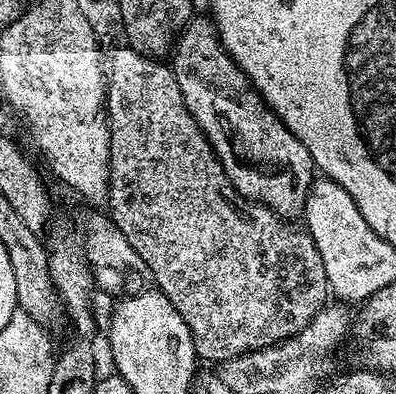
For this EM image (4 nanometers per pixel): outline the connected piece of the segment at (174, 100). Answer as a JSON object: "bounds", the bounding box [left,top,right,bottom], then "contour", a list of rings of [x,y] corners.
{"bounds":[106,46,330,362],"contour":[[[121,46],[116,53],[106,60],[106,111],[108,113],[108,133],[110,134],[110,158],[108,159],[108,199],[107,211],[110,213],[112,223],[122,230],[122,238],[134,246],[138,258],[146,262],[147,275],[152,276],[155,287],[182,314],[182,322],[190,326],[192,341],[196,347],[196,355],[201,361],[216,360],[223,362],[253,352],[259,348],[268,348],[272,344],[279,344],[281,340],[288,340],[297,336],[306,325],[319,314],[324,305],[329,303],[330,291],[323,260],[318,252],[318,247],[312,241],[311,234],[301,225],[296,225],[291,219],[278,215],[265,204],[257,200],[247,200],[230,182],[224,173],[216,151],[210,146],[206,134],[194,122],[190,110],[186,110],[186,102],[182,98],[182,90],[178,90],[178,78],[172,73],[171,67],[163,59],[147,56],[138,50]]]}

